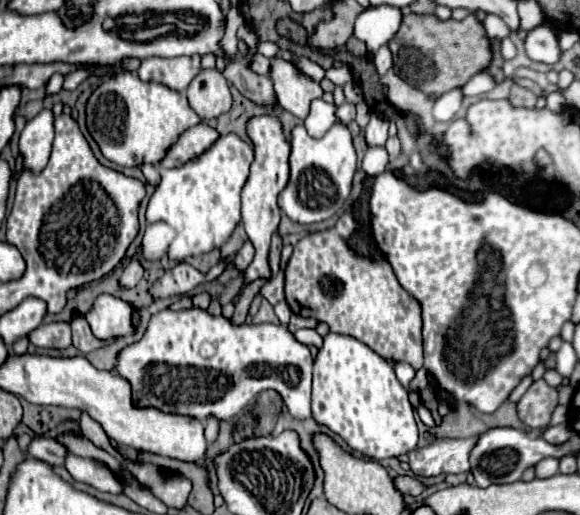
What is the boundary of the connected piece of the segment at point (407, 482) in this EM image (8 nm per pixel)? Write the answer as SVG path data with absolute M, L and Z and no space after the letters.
M396 475L396 477L392 477L392 481L394 481L394 487L404 497L408 497L408 495L418 497L428 489L428 485L424 485L424 481L420 477L414 477L414 475Z

